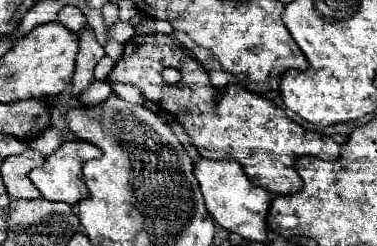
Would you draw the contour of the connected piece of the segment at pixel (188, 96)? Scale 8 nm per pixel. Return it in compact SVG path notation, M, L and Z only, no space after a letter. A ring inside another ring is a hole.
M167 34L133 36L125 44L121 60L113 66L109 80L135 84L143 96L163 106L171 116L177 118L177 122L181 122L203 158L237 160L243 166L245 176L271 194L289 196L297 190L303 190L303 180L295 170L297 158L309 154L325 160L337 160L341 156L339 144L337 150L327 150L323 146L325 136L301 128L289 120L279 106L255 92L249 92L241 84L227 86L223 98L215 100L217 90L211 86L203 66L183 52L181 46L173 44L171 36ZM165 68L175 68L181 72L181 82L177 86L169 86L163 80L161 72Z

